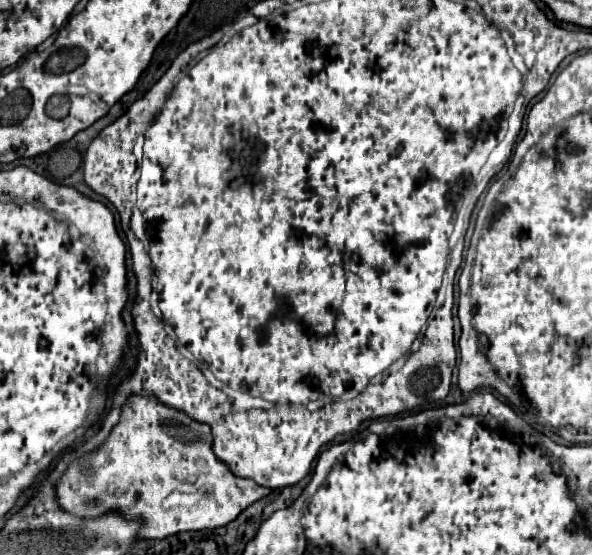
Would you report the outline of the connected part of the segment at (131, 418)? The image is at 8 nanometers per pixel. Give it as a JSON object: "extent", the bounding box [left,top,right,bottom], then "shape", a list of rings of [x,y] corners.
{"extent":[58,397,272,539],"shape":[[[130,397],[130,401],[122,409],[120,423],[108,435],[108,441],[96,451],[88,453],[74,463],[70,463],[68,471],[58,481],[58,501],[70,513],[82,517],[98,517],[100,513],[120,509],[128,519],[142,517],[146,525],[140,529],[140,537],[144,539],[164,539],[178,531],[200,531],[214,529],[234,521],[248,505],[272,493],[272,489],[256,485],[248,479],[238,479],[220,461],[216,461],[212,453],[212,435],[206,425],[184,417],[184,413],[176,413],[166,405],[156,405],[156,401],[148,401],[144,397]]]}

